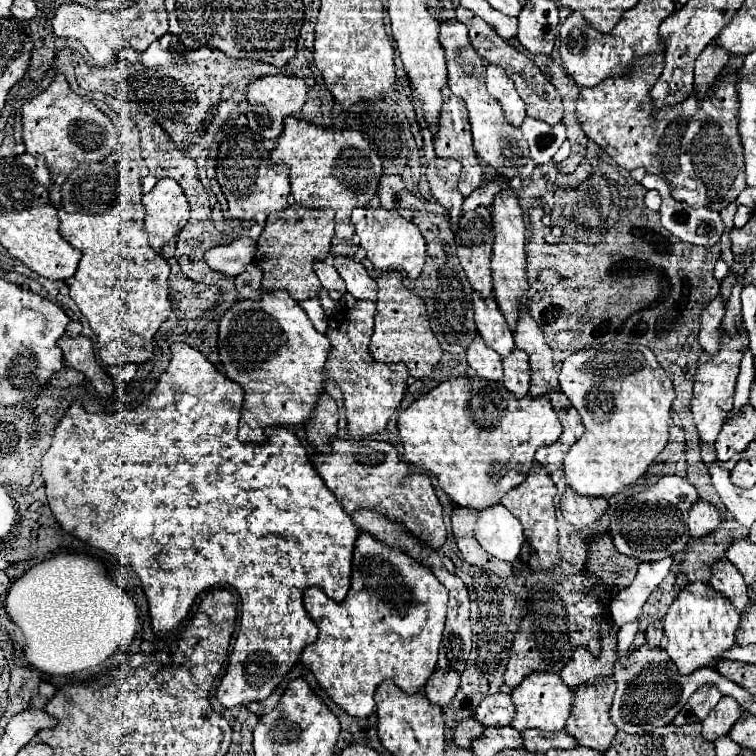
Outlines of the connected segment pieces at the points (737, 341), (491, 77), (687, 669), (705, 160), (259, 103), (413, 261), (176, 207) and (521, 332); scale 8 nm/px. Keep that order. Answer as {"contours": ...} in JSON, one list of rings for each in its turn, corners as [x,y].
{"contours":[[[[723,333],[723,341],[721,341],[721,351],[713,357],[709,355],[701,355],[699,357],[699,365],[697,365],[697,375],[695,375],[695,385],[693,385],[693,399],[691,399],[691,411],[693,411],[693,421],[697,425],[699,437],[703,445],[713,445],[725,419],[727,419],[727,411],[733,407],[733,389],[735,389],[735,379],[739,373],[739,361],[741,355],[745,351],[745,347],[749,345],[747,341],[747,333],[737,333],[733,337]]],[[[497,65],[487,67],[485,85],[487,85],[487,91],[493,93],[493,99],[501,105],[503,115],[511,125],[517,125],[525,119],[523,113],[519,113],[519,109],[523,109],[523,101],[519,99],[517,91],[513,87],[513,81],[507,77],[507,73],[501,67],[497,67]]],[[[701,581],[687,585],[663,617],[663,631],[667,637],[665,651],[681,675],[691,675],[695,669],[711,667],[717,659],[723,659],[725,651],[735,645],[735,631],[739,621],[741,615],[737,615],[737,609],[733,609],[733,605],[721,597],[721,593],[713,591],[711,585]]],[[[663,55],[641,57],[641,61],[635,61],[627,77],[609,77],[595,87],[583,87],[577,97],[577,119],[581,121],[585,135],[607,155],[611,155],[617,165],[625,167],[627,171],[643,167],[647,173],[659,175],[671,187],[671,195],[677,201],[685,201],[691,207],[721,211],[747,187],[741,143],[737,137],[737,93],[733,93],[733,77],[737,73],[725,73],[703,101],[697,101],[695,95],[689,95],[689,101],[683,101],[683,105],[677,105],[677,109],[661,109],[661,113],[653,117],[653,113],[649,113],[649,89],[655,85],[661,69]]],[[[283,73],[261,77],[247,87],[249,127],[255,133],[261,133],[261,137],[265,137],[265,139],[275,139],[283,131],[283,119],[289,117],[289,115],[297,115],[303,109],[305,99],[307,99],[307,89],[305,89],[305,83],[299,77],[283,75]]],[[[361,207],[353,209],[351,221],[355,225],[355,235],[359,245],[365,249],[367,259],[373,263],[375,269],[401,269],[407,273],[409,279],[417,279],[427,257],[427,247],[421,231],[407,219],[399,217],[393,211],[383,207]]],[[[161,179],[149,193],[143,195],[143,205],[145,231],[153,249],[167,245],[187,225],[189,205],[175,179]]],[[[525,313],[527,317],[521,317],[521,325],[517,325],[517,333],[513,333],[515,337],[515,345],[523,351],[527,351],[529,355],[529,363],[531,363],[531,387],[529,387],[529,395],[531,397],[549,397],[551,391],[561,393],[561,385],[559,385],[559,369],[553,363],[553,353],[549,349],[549,345],[543,339],[541,329],[537,327],[537,323],[531,319],[529,313]]]]}

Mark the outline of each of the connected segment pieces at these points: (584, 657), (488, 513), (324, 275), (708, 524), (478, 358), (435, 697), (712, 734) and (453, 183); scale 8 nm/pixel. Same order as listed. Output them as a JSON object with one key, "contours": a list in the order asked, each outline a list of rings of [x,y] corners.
{"contours":[[[[603,625],[601,631],[603,647],[599,657],[589,655],[585,647],[577,647],[573,653],[573,661],[569,661],[569,665],[565,665],[565,669],[561,671],[561,679],[567,683],[569,689],[577,689],[579,685],[591,685],[599,677],[613,677],[613,663],[617,661],[617,627]]],[[[493,505],[479,513],[475,537],[489,555],[509,563],[519,559],[521,547],[525,543],[521,523],[503,505]]],[[[317,261],[317,263],[313,265],[313,269],[315,269],[321,285],[323,285],[327,291],[339,291],[339,293],[345,293],[345,291],[347,291],[347,289],[345,289],[345,283],[341,281],[341,277],[339,277],[339,273],[335,271],[335,267],[331,265],[331,261],[325,261],[325,263],[319,263],[319,261]]],[[[697,501],[693,505],[693,509],[689,509],[689,531],[691,531],[691,537],[705,537],[709,533],[713,533],[713,529],[717,529],[719,525],[719,513],[717,509],[707,503],[707,501]]],[[[475,337],[473,345],[467,349],[467,363],[471,367],[471,373],[489,379],[489,381],[503,381],[503,363],[497,351],[489,349],[479,337]]],[[[437,669],[427,681],[423,693],[427,699],[439,707],[447,707],[459,689],[459,673],[457,671],[441,671]]],[[[723,697],[717,707],[703,719],[703,739],[705,741],[715,741],[731,731],[731,727],[737,723],[741,717],[741,707],[733,697]]],[[[435,157],[427,163],[427,181],[431,187],[431,195],[441,203],[449,213],[449,225],[455,233],[459,227],[459,217],[463,213],[463,197],[457,189],[461,173],[461,163],[457,159],[441,159]]]]}

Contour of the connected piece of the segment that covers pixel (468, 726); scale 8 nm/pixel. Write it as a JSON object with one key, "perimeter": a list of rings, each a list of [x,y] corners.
{"perimeter":[[[469,719],[469,721],[461,721],[461,725],[457,725],[455,729],[455,745],[461,747],[461,749],[469,749],[473,739],[481,737],[481,733],[485,731],[485,727],[477,721],[477,719]]]}

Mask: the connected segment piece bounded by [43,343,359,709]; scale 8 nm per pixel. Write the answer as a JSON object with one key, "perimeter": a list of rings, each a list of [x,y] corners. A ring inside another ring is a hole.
{"perimeter":[[[173,343],[171,345],[171,361],[167,371],[161,375],[155,391],[149,395],[147,401],[163,401],[159,405],[161,409],[151,409],[145,405],[139,405],[129,411],[119,411],[119,413],[87,413],[81,405],[73,403],[65,417],[59,421],[55,429],[53,443],[45,455],[45,485],[47,485],[47,499],[49,507],[57,519],[57,523],[71,533],[73,537],[85,541],[91,547],[97,547],[101,551],[111,553],[123,567],[131,568],[137,577],[141,579],[143,591],[149,601],[149,617],[153,631],[159,637],[167,637],[171,633],[177,633],[181,621],[187,617],[195,597],[203,593],[205,589],[211,589],[215,585],[229,585],[233,587],[239,597],[241,597],[241,620],[239,635],[229,659],[227,673],[217,687],[217,699],[223,707],[233,709],[237,705],[247,705],[253,701],[265,701],[275,687],[283,681],[283,677],[293,669],[295,661],[299,659],[301,651],[315,643],[317,639],[317,625],[313,619],[307,615],[303,607],[303,591],[311,585],[321,587],[333,601],[343,601],[349,583],[351,583],[351,557],[355,549],[355,541],[359,537],[359,529],[355,527],[353,519],[343,511],[341,503],[337,497],[327,489],[325,481],[321,481],[321,475],[315,471],[313,463],[307,457],[307,451],[303,445],[297,441],[295,433],[289,429],[273,429],[273,437],[265,445],[253,445],[253,443],[241,443],[237,439],[237,423],[241,419],[241,407],[243,407],[243,389],[235,381],[227,379],[223,373],[215,369],[213,363],[209,363],[197,349],[189,347],[187,343]]]}

